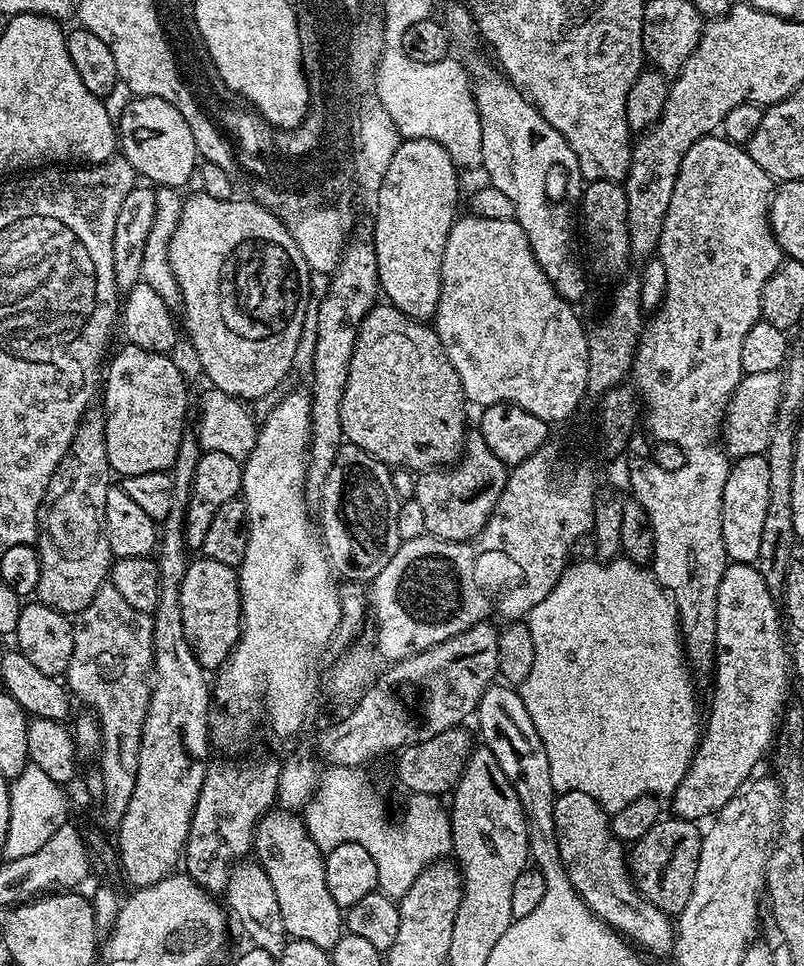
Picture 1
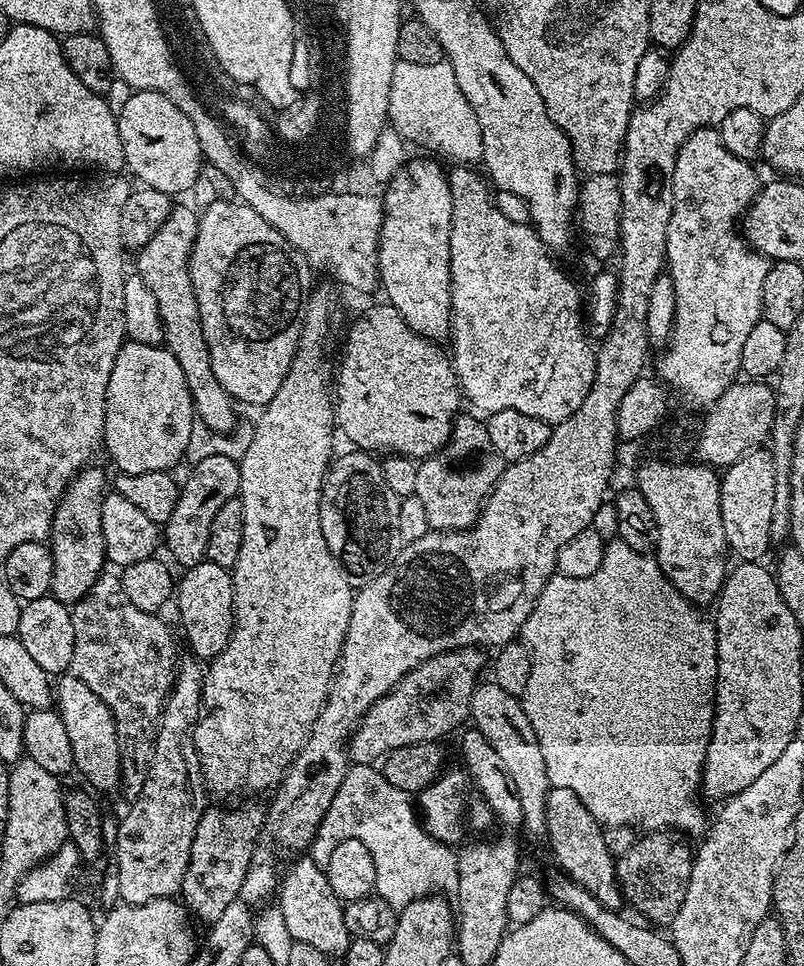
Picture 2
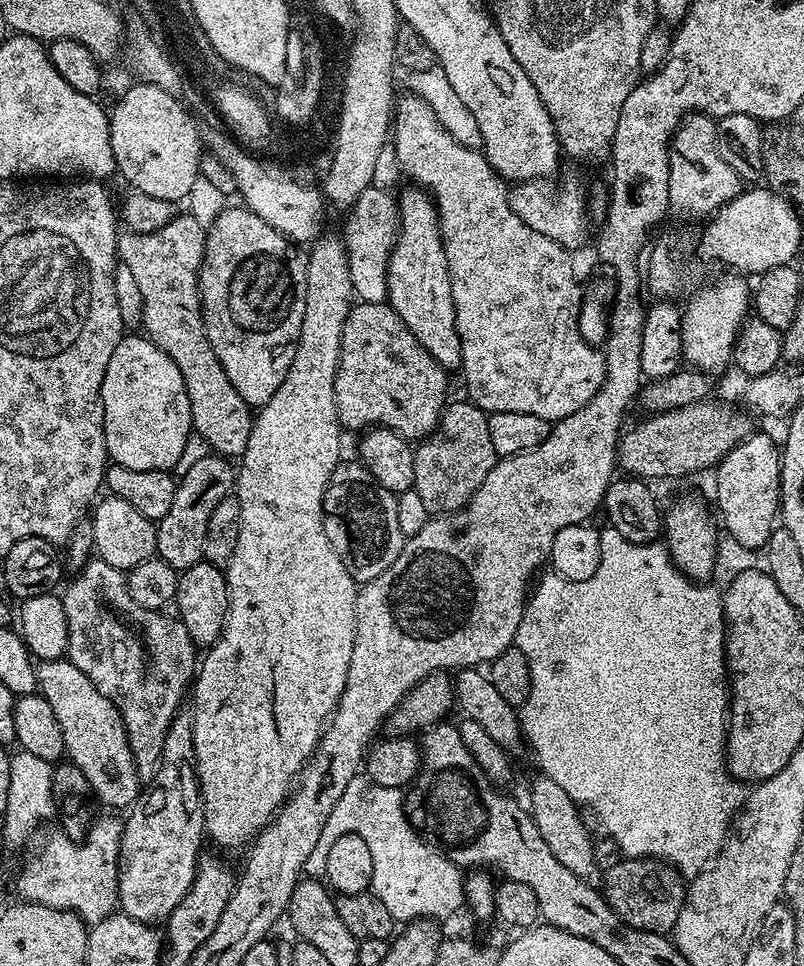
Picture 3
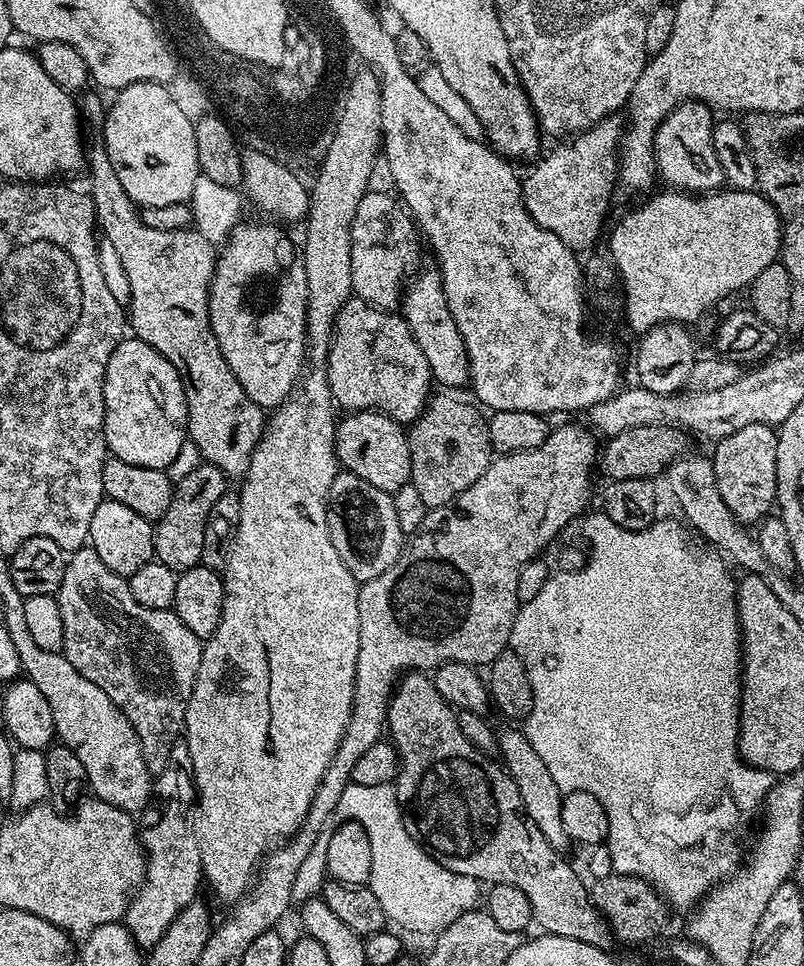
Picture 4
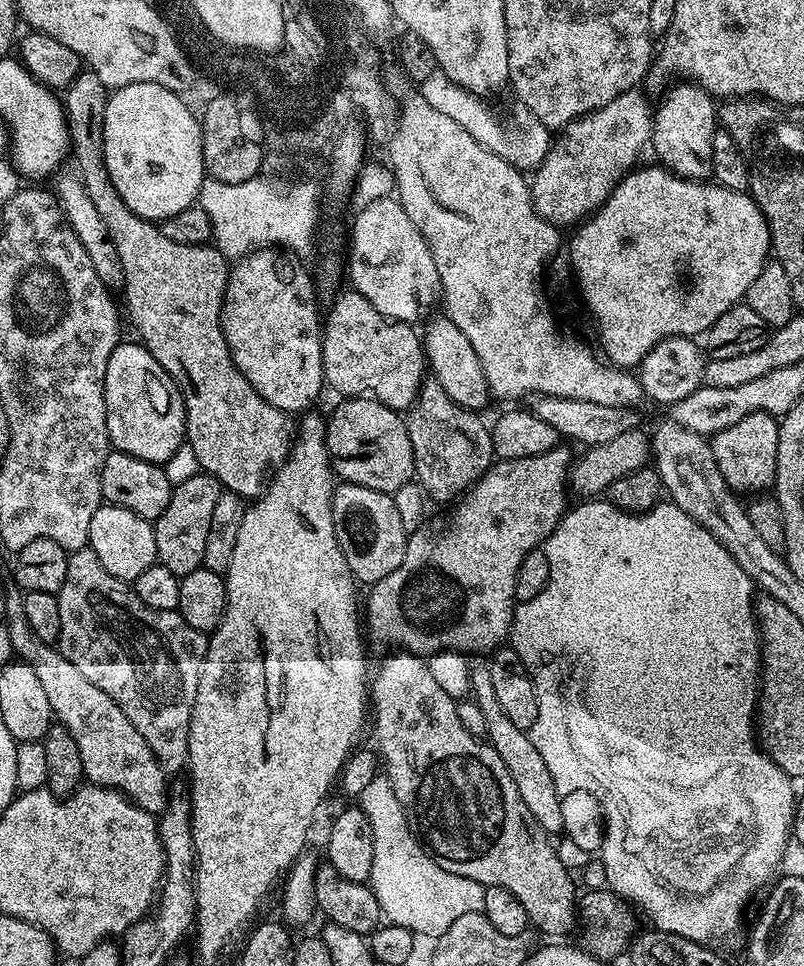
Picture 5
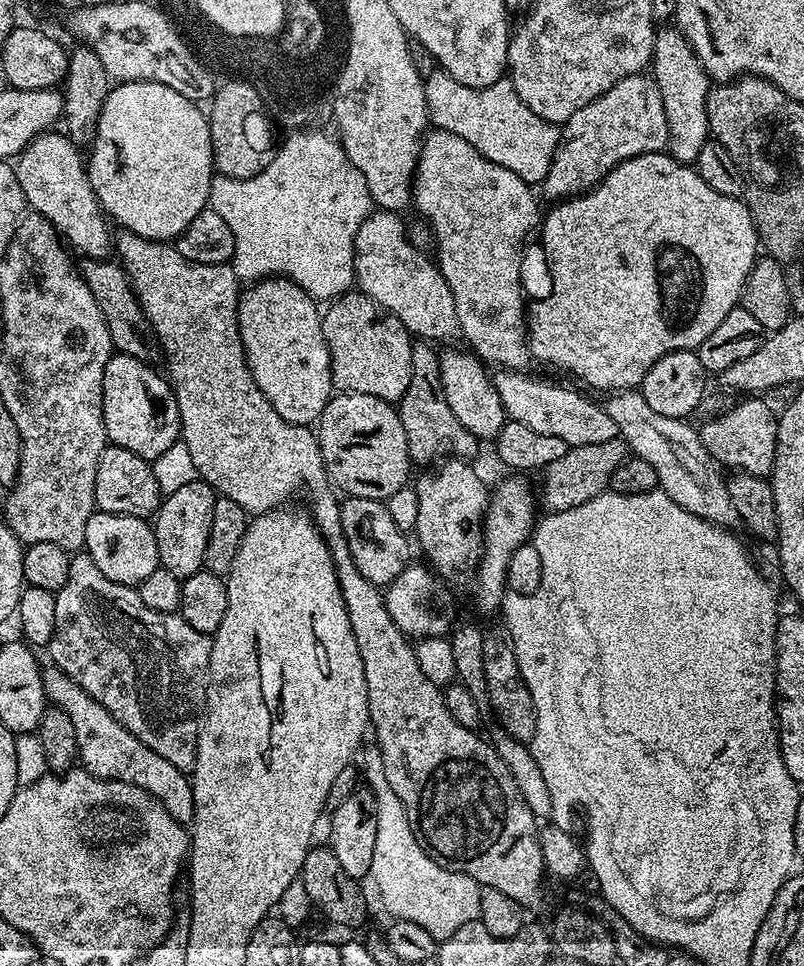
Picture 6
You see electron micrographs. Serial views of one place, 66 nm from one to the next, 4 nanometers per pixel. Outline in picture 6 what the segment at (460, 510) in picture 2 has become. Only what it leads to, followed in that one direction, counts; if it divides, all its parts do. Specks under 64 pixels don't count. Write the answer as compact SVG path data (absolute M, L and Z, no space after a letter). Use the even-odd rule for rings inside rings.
M416 342L412 345L412 373L406 394L398 401L402 418L402 430L406 430L406 442L413 465L432 466L445 458L472 458L478 447L474 434L454 418L454 410L446 403L442 394L440 352L431 343Z

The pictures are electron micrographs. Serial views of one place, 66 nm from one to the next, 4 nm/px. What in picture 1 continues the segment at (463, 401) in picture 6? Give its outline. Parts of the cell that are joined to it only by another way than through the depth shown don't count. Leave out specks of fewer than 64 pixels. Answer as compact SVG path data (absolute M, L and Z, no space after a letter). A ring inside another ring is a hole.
M414 137L412 139L401 139L398 147L392 150L392 156L388 160L386 170L378 180L378 208L374 223L371 225L372 244L371 251L376 253L376 265L378 266L378 278L380 279L380 292L385 296L387 303L393 304L399 312L404 312L407 316L413 316L415 320L431 321L436 315L436 304L440 301L440 287L444 279L442 278L442 258L446 250L448 235L452 229L454 221L457 219L456 203L460 200L460 180L456 177L458 167L452 160L447 150L437 141L428 137Z

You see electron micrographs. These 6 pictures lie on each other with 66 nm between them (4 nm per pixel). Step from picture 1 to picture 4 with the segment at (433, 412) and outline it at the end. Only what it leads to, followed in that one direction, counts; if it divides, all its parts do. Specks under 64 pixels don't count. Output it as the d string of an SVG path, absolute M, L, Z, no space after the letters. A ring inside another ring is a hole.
M357 295L338 314L326 367L332 399L341 409L381 412L405 426L419 419L434 392L430 362L426 362L426 354L414 342L403 315L375 308Z

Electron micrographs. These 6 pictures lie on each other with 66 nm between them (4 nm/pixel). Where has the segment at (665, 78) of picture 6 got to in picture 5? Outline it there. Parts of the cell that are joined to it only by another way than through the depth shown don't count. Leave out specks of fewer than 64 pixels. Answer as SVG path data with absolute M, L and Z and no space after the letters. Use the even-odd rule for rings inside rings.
M691 82L677 84L680 85L672 93L669 91L663 97L665 100L661 102L660 108L658 104L655 109L650 148L651 151L656 151L656 156L660 159L657 161L675 176L680 176L684 180L707 181L712 176L712 139L718 130L718 104L714 97L698 84Z

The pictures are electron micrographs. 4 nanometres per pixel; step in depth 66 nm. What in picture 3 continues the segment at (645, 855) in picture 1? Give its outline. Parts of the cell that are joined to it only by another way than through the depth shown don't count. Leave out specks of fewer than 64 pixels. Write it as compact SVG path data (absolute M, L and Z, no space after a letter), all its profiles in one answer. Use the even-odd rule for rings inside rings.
M621 858L616 865L603 873L604 901L618 914L622 922L631 928L647 932L671 933L678 922L678 914L684 905L685 877L673 865L651 858Z

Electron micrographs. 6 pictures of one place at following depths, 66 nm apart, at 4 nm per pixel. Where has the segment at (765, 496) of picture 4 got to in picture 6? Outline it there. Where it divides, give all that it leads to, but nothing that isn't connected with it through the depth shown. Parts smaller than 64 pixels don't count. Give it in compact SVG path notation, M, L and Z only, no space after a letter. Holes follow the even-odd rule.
M744 398L741 400L744 401L734 405L729 412L721 411L708 418L704 425L699 425L702 446L706 446L712 459L725 469L749 472L750 475L765 478L771 477L778 438L777 413L775 411L772 413L771 406L764 401L767 399Z

